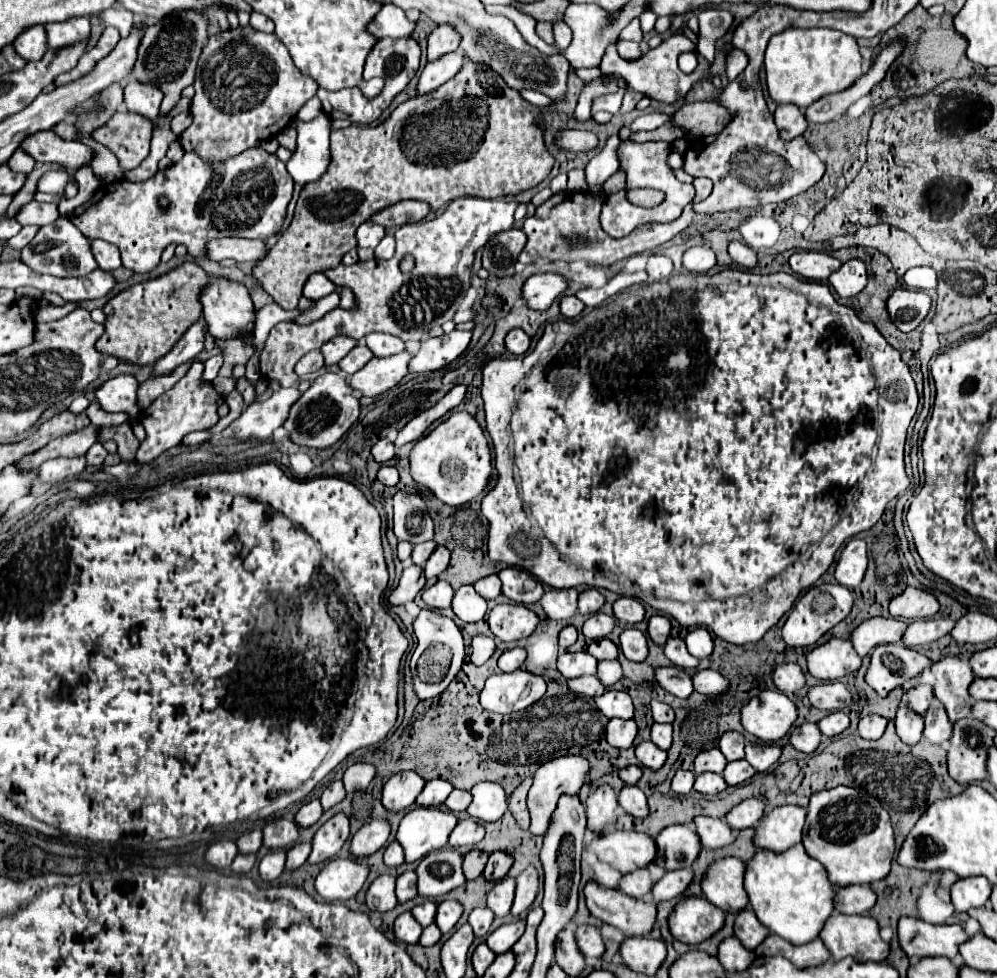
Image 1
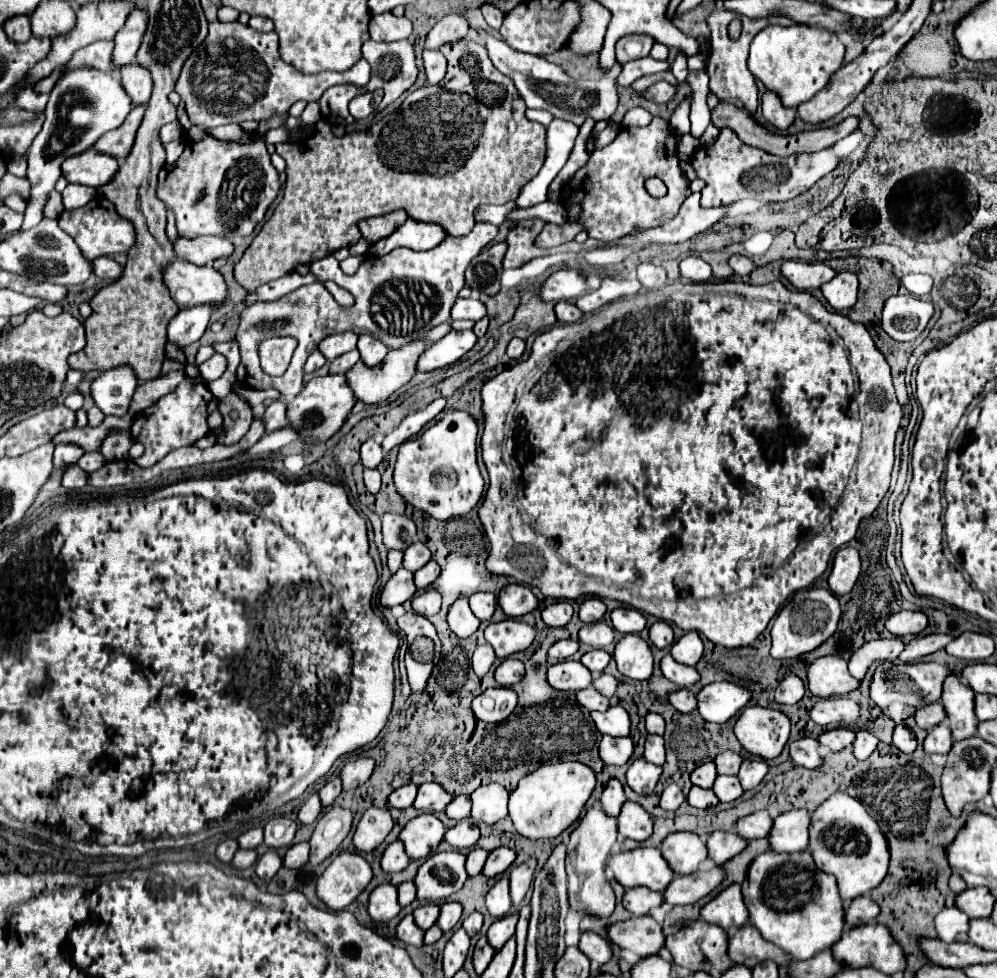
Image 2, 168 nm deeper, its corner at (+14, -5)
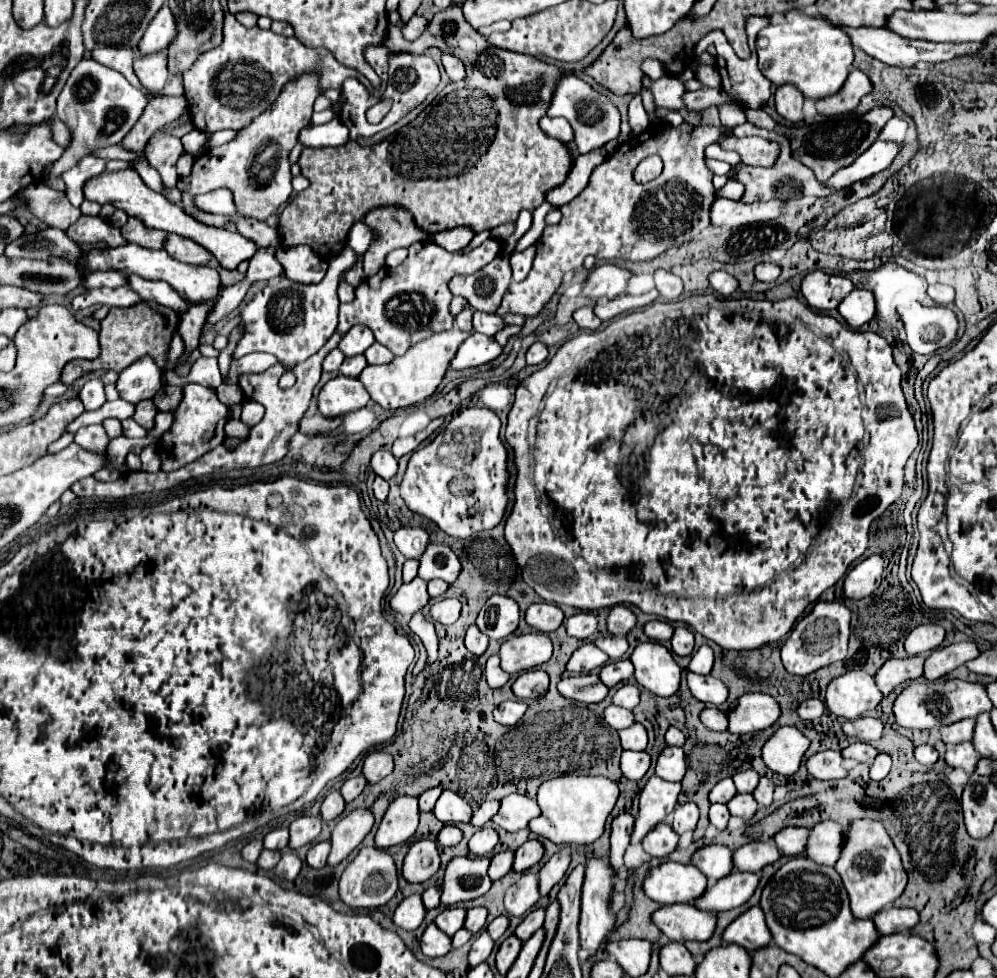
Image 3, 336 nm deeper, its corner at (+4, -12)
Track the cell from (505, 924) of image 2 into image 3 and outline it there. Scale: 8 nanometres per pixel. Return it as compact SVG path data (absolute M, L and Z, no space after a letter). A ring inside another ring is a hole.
M538 908L538 910L530 912L530 914L516 926L514 934L518 936L518 940L526 942L528 936L532 936L532 934L542 926L542 922L544 922L544 908Z

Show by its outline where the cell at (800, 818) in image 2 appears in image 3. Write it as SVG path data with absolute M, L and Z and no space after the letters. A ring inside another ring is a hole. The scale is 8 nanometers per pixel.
M822 820L814 824L814 828L810 828L810 840L806 842L804 856L818 864L834 866L840 856L842 842L844 842L844 828L836 822Z

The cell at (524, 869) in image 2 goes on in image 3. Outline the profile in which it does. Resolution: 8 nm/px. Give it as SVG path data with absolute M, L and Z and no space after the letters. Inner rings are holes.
M564 848L564 850L560 850L558 854L554 854L554 856L540 868L540 872L538 872L538 884L540 884L540 894L542 894L542 896L548 894L550 888L564 878L564 874L566 874L566 870L568 870L568 864L570 864L570 852Z

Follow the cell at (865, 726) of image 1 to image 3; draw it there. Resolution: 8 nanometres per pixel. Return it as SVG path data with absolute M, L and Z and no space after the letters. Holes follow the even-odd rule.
M880 752L880 754L874 758L872 766L870 766L870 778L872 778L872 780L882 780L882 778L888 776L890 768L892 768L890 756L884 754L884 752Z

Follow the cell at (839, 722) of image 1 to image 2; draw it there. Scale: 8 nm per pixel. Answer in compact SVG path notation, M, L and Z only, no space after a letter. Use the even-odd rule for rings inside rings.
M832 729L832 731L826 731L818 737L818 741L826 747L830 747L832 751L842 751L846 749L848 745L852 745L856 739L856 733L850 731L850 729Z

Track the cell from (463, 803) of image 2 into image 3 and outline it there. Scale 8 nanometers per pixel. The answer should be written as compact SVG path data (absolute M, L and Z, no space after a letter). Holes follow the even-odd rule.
M488 800L488 802L482 802L480 808L474 810L472 820L470 824L476 826L476 828L482 828L494 814L498 812L498 800Z

